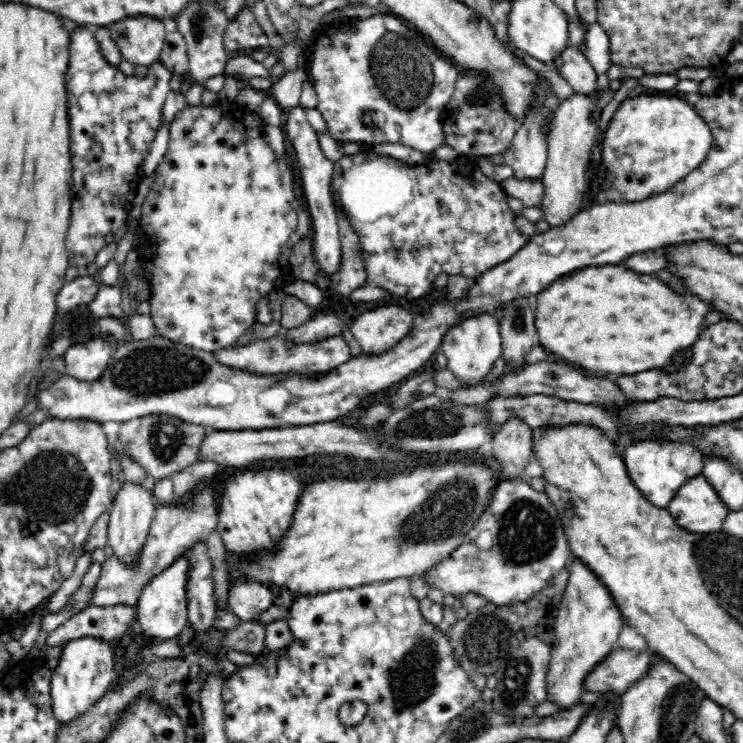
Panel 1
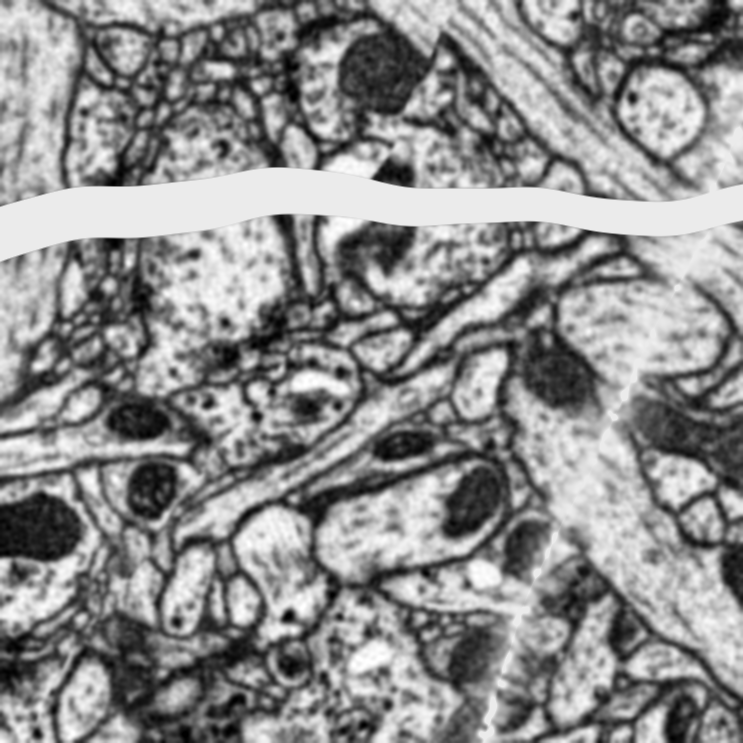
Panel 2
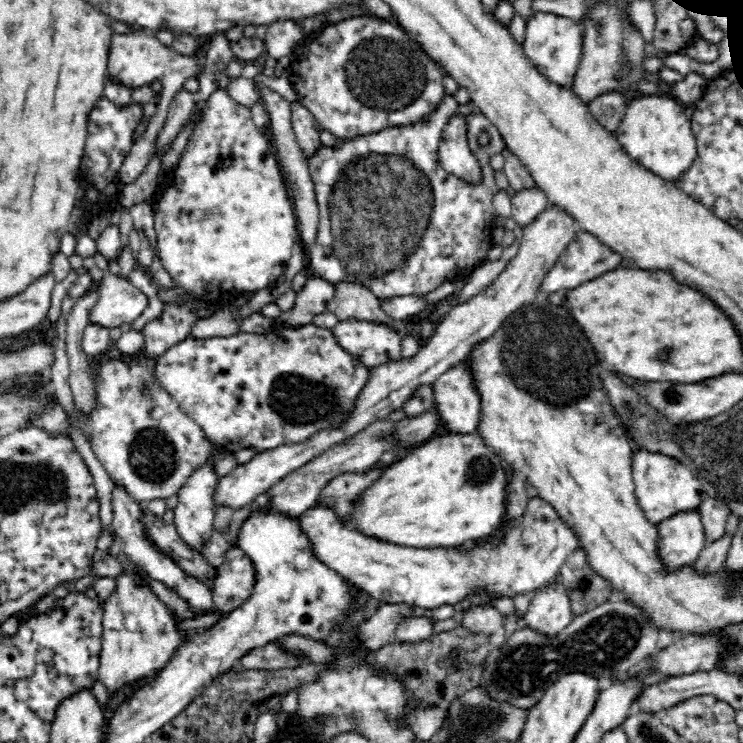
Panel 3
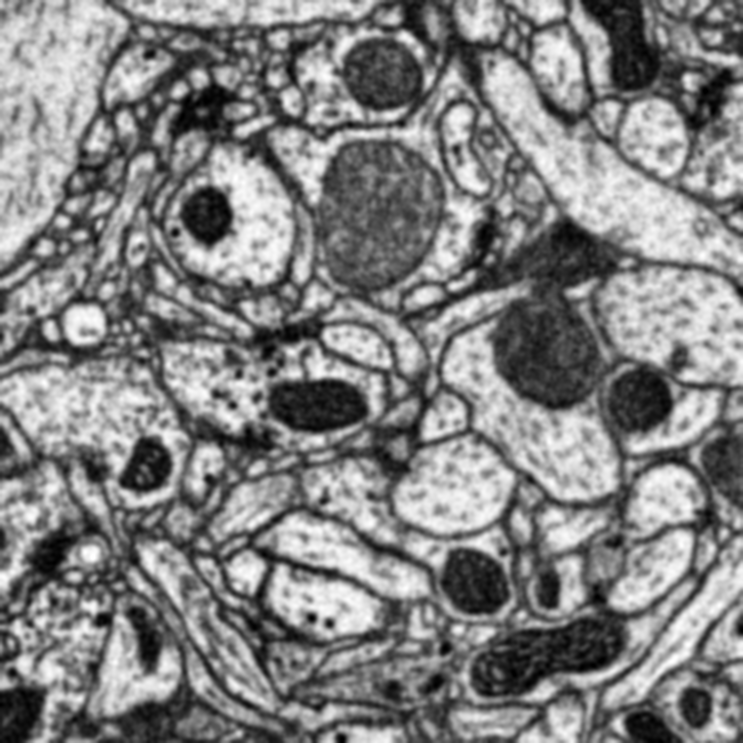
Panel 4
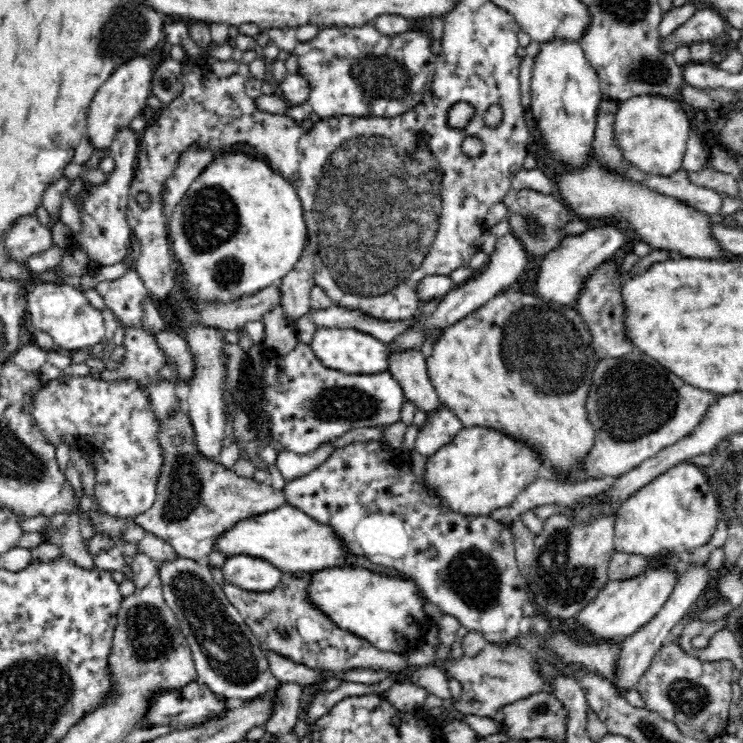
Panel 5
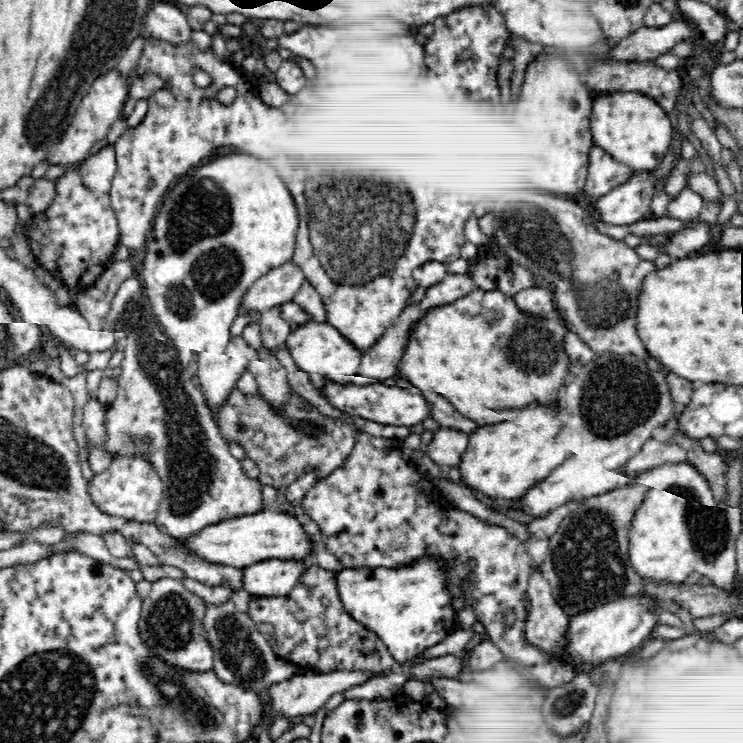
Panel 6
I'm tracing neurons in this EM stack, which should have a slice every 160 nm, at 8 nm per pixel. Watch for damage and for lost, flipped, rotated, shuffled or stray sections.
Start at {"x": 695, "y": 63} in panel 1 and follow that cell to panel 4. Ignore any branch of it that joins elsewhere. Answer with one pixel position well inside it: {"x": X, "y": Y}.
{"x": 674, "y": 1}

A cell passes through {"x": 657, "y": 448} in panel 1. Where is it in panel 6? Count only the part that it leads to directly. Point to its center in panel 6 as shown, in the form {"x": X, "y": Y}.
{"x": 690, "y": 524}

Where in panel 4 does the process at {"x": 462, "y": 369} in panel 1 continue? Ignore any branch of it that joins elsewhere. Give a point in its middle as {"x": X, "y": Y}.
{"x": 447, "y": 415}

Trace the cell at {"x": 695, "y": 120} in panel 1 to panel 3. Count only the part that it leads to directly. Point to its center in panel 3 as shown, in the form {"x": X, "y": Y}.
{"x": 656, "y": 132}

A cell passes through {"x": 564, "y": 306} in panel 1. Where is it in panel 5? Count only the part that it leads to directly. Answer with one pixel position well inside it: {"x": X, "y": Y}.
{"x": 731, "y": 327}

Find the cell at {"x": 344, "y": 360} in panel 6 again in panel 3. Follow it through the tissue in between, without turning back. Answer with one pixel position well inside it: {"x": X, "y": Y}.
{"x": 373, "y": 344}

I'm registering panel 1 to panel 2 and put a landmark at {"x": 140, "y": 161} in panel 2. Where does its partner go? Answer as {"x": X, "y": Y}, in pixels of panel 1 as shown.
{"x": 152, "y": 163}

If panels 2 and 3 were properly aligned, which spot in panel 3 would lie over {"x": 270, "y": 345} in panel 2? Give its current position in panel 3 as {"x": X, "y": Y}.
{"x": 279, "y": 301}

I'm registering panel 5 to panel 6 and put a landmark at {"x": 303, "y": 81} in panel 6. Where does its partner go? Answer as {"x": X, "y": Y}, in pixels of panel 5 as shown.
{"x": 315, "y": 84}

